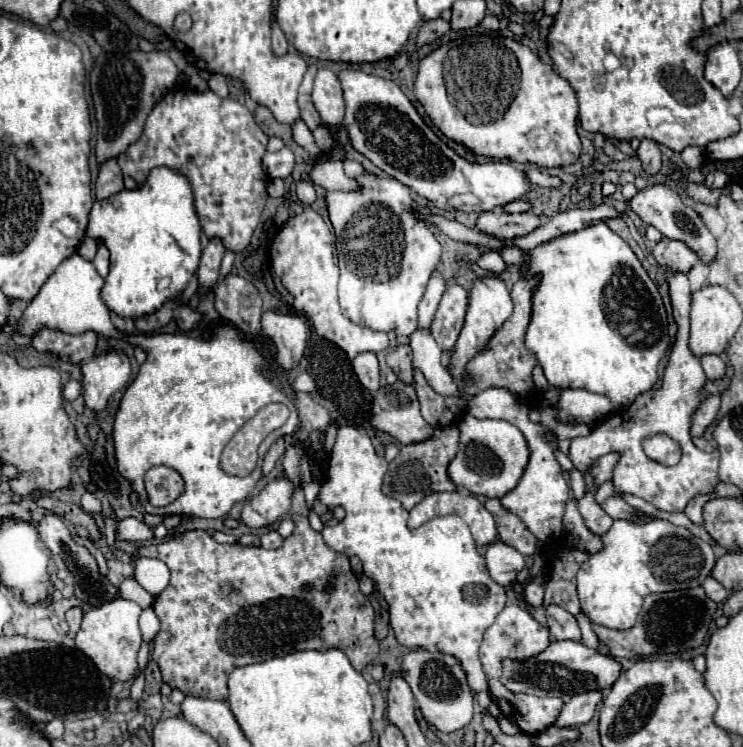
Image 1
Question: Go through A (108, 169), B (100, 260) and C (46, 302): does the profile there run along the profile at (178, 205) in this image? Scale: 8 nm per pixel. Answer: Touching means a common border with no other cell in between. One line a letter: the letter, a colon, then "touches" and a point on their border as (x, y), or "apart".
A: touches (109, 196)
B: touches (108, 257)
C: touches (101, 297)

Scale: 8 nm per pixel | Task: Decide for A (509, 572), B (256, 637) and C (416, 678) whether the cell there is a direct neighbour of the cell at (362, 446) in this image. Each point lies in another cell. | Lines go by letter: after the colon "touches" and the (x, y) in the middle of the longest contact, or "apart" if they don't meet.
A: touches (489, 573)
B: touches (332, 548)
C: touches (455, 658)

